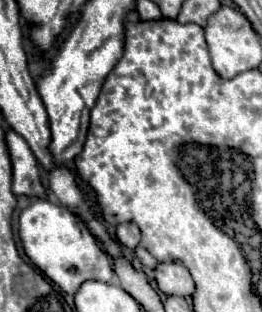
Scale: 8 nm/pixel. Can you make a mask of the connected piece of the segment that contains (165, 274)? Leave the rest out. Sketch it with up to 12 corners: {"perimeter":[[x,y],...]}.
{"perimeter":[[183,264],[155,268],[167,296],[191,296],[195,282]]}

